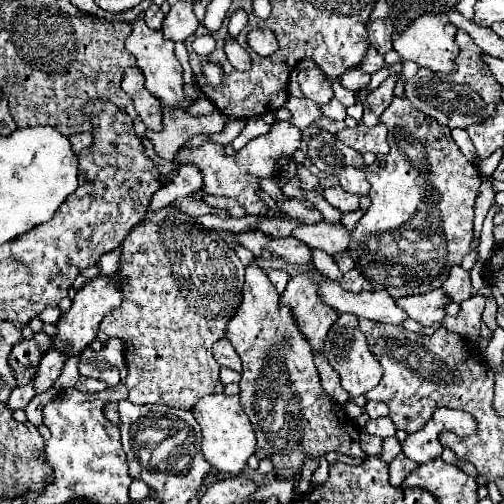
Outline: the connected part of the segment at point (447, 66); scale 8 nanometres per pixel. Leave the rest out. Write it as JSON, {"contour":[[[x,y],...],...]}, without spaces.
{"contour":[[[423,13],[421,17],[413,19],[403,31],[393,31],[393,49],[405,61],[415,61],[421,67],[429,67],[437,73],[453,71],[453,59],[459,55],[459,47],[455,45],[457,27],[445,19],[441,13]]]}

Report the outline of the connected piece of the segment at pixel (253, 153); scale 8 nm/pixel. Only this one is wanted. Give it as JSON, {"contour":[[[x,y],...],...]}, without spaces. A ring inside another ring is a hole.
{"contour":[[[275,121],[267,135],[259,135],[259,137],[251,139],[241,151],[237,151],[235,157],[225,155],[225,149],[219,143],[203,143],[199,149],[179,151],[179,163],[195,163],[201,167],[205,193],[215,195],[215,197],[237,199],[245,207],[247,213],[265,215],[267,205],[261,203],[255,193],[259,183],[251,183],[251,181],[259,181],[261,177],[275,177],[279,173],[275,167],[275,139],[283,139],[283,137],[287,137],[287,133],[291,135],[291,129],[285,129],[285,127],[293,127],[293,125],[289,121]]]}

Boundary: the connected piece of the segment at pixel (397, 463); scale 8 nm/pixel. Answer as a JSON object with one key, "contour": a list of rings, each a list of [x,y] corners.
{"contour":[[[399,453],[389,463],[389,483],[393,487],[399,487],[401,481],[405,479],[405,475],[409,475],[409,471],[413,471],[413,467],[417,467],[417,463],[413,463],[409,457],[405,457],[405,453]]]}

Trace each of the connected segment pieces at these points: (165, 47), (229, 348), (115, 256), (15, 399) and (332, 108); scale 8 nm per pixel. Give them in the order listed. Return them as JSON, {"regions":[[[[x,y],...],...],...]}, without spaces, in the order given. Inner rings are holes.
{"regions":[[[[133,21],[131,23],[131,35],[125,41],[125,47],[135,55],[137,67],[145,75],[145,87],[157,95],[163,103],[163,107],[187,107],[191,101],[185,99],[183,95],[183,69],[181,63],[175,59],[173,53],[173,41],[163,37],[163,31],[153,31],[147,27],[145,21]]],[[[228,339],[217,341],[213,346],[212,352],[215,359],[219,361],[219,365],[229,367],[229,369],[233,369],[233,371],[241,373],[241,359],[239,359],[237,351],[233,349],[233,345],[229,343]]],[[[119,245],[119,247],[115,247],[113,251],[109,251],[105,257],[101,257],[99,259],[99,269],[101,269],[101,273],[117,273],[117,269],[119,269],[119,263],[121,263],[121,247],[123,245]]],[[[29,381],[27,385],[15,387],[15,389],[11,391],[11,397],[9,397],[9,401],[7,401],[7,407],[11,407],[11,411],[13,411],[13,409],[25,409],[27,403],[29,403],[33,397],[35,397],[35,389],[33,389],[33,381]]],[[[335,98],[328,104],[322,105],[321,111],[326,117],[336,121],[343,121],[347,116],[346,108]]]]}

